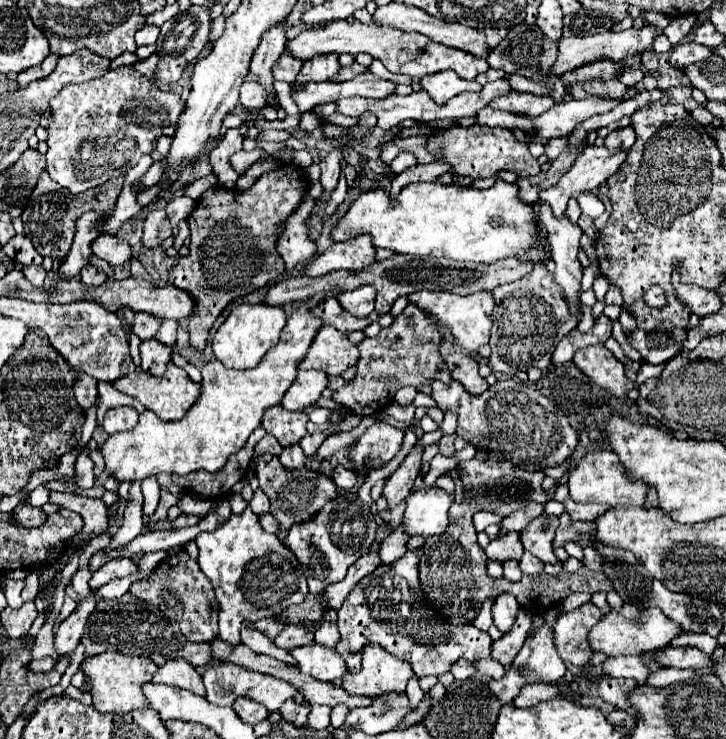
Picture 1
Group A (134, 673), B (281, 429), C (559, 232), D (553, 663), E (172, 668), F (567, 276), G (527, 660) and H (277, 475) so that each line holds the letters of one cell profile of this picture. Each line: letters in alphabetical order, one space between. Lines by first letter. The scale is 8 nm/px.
A
B
C F
D G
E
H

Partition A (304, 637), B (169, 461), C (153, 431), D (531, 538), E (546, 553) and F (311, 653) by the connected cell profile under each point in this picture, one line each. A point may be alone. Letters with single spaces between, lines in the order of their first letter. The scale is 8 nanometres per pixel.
A
B C
D E
F

